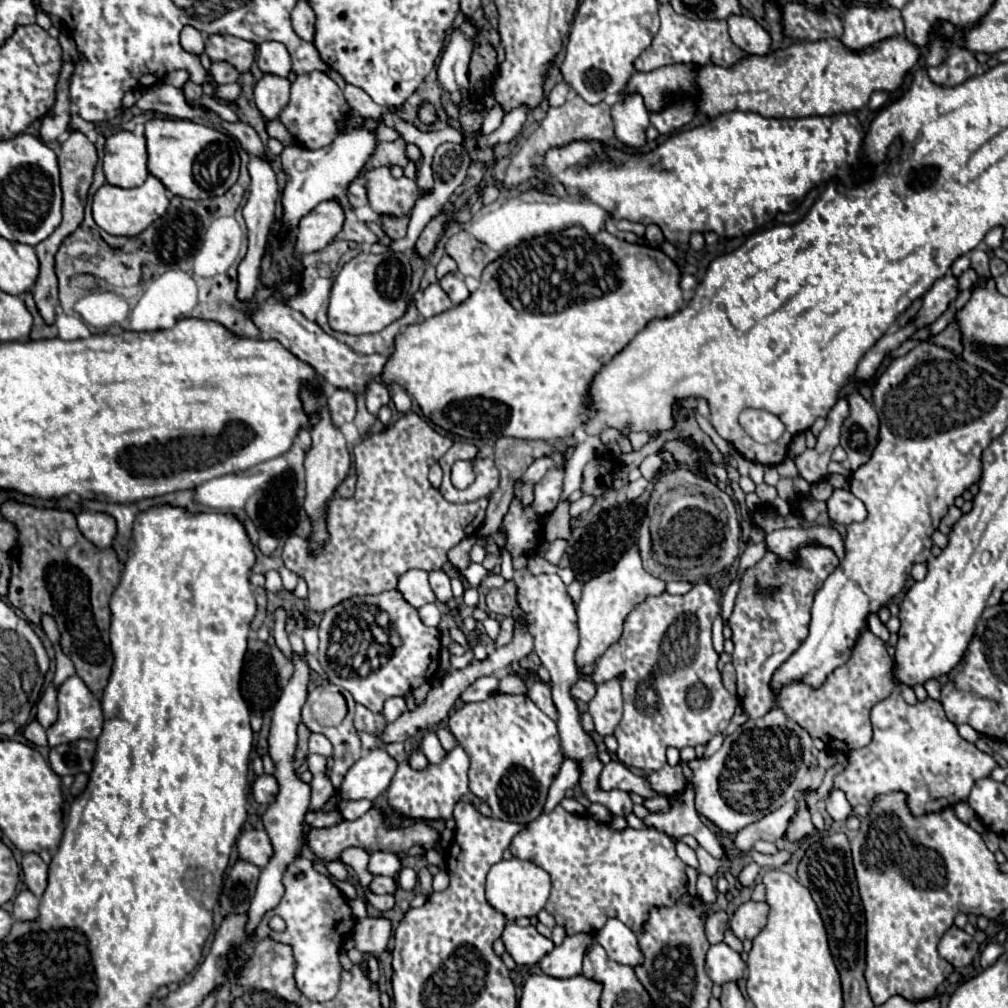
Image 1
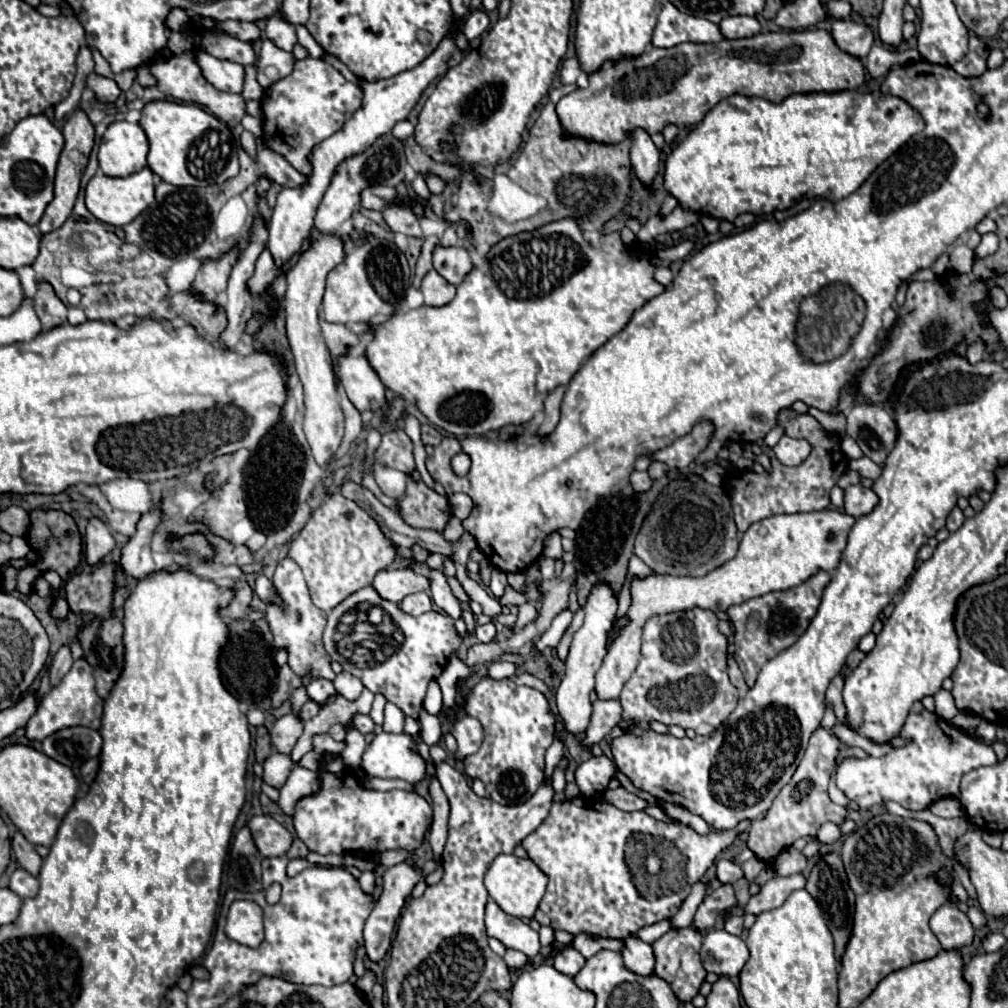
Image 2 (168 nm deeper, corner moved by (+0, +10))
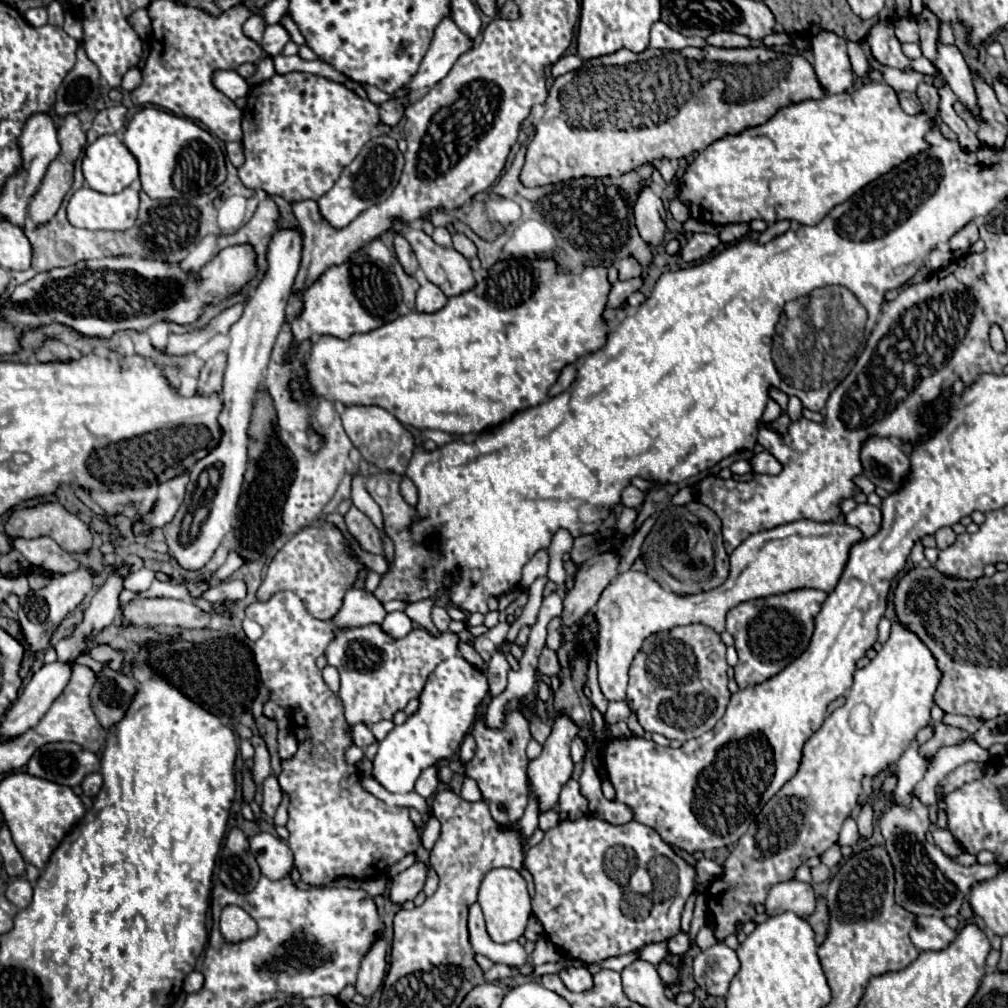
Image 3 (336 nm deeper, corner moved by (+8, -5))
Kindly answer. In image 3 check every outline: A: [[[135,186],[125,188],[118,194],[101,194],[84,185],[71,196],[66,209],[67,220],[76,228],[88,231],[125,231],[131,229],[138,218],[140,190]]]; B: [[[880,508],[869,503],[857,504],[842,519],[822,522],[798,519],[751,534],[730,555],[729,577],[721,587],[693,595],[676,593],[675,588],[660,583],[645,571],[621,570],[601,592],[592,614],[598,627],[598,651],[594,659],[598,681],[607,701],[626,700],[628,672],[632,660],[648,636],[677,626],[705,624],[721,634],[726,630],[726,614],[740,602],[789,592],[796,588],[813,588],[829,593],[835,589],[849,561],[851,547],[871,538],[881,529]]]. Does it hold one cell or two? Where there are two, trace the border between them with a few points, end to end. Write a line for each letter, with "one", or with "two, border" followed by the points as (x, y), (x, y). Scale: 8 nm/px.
A: one
B: two, border (842, 520), (858, 527), (865, 538)

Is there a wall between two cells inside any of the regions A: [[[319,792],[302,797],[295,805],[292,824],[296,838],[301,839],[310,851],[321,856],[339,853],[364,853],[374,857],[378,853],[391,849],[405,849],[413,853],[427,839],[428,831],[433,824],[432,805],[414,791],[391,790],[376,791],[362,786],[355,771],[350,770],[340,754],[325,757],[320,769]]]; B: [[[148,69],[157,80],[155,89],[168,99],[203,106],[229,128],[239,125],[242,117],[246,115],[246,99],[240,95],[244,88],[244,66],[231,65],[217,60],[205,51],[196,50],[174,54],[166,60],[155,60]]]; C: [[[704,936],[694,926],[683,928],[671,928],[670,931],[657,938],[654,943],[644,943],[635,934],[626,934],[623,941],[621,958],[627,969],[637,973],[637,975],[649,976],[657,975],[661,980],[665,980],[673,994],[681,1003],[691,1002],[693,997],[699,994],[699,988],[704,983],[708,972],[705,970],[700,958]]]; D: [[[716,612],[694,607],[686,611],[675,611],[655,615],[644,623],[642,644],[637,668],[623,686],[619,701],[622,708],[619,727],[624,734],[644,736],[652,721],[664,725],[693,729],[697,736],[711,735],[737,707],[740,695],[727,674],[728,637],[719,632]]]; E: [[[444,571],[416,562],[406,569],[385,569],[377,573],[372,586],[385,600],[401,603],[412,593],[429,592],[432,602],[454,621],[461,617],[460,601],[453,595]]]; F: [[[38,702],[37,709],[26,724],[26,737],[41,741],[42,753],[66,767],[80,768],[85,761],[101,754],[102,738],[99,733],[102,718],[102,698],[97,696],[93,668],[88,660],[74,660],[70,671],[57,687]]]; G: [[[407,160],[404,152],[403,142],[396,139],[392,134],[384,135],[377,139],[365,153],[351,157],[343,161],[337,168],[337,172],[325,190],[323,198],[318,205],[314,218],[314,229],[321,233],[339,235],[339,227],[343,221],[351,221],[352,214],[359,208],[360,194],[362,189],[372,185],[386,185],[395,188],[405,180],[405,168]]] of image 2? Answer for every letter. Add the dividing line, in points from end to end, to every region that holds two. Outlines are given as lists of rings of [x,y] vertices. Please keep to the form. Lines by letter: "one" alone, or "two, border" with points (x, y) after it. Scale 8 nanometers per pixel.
A: one
B: two, border (192, 51), (192, 59), (196, 63), (201, 75), (210, 84), (220, 90), (239, 94)
C: two, border (651, 944), (653, 959), (654, 973)
D: one
E: two, border (411, 567), (429, 581), (429, 591)
F: two, border (98, 730), (83, 725), (73, 725), (56, 730), (41, 741)
G: one

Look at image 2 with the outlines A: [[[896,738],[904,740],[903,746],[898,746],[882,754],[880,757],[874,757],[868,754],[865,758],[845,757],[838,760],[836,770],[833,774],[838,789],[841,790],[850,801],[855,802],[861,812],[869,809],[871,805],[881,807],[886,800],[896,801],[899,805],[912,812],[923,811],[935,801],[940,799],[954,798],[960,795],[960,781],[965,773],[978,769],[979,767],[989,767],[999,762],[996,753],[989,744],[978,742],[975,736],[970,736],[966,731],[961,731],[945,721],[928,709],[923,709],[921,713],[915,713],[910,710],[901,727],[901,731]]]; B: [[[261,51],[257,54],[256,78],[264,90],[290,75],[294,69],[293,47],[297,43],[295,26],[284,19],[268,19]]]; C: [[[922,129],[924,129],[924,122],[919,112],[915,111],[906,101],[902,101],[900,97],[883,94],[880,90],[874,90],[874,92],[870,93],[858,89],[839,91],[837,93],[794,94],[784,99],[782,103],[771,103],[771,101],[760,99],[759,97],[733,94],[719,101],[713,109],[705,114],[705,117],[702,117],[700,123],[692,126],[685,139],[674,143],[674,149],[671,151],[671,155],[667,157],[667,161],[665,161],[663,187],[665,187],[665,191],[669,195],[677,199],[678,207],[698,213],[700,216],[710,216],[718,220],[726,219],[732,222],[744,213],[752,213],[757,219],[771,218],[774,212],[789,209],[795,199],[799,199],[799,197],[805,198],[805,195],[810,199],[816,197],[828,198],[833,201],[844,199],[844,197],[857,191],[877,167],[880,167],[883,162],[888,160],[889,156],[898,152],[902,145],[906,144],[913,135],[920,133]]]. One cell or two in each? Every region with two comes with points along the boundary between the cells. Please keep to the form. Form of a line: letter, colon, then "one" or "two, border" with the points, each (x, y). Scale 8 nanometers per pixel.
A: one
B: two, border (263, 37), (279, 48), (290, 52)
C: one

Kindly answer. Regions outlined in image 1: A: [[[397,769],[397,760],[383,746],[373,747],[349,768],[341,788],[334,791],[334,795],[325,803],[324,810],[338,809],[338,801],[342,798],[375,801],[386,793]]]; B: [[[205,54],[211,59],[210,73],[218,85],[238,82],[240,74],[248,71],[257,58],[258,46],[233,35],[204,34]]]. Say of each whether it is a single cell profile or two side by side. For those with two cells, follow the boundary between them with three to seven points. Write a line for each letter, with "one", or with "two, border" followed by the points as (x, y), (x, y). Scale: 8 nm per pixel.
A: one
B: two, border (211, 61), (227, 60), (240, 73)

